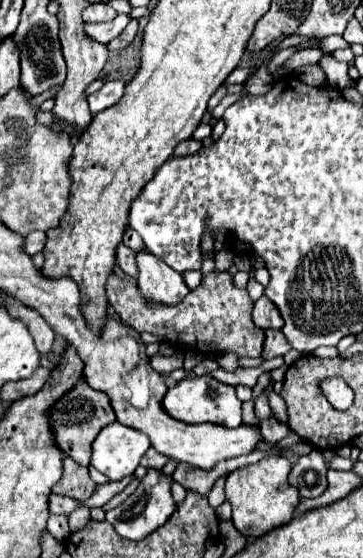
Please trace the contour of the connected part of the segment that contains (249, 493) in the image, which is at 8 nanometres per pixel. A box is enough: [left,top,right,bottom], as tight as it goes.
[226,455,300,539]

